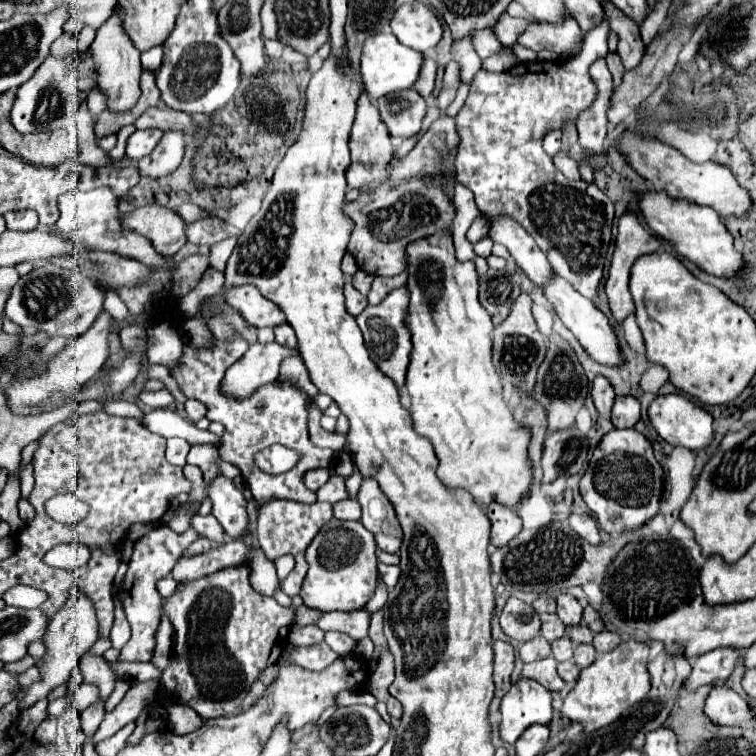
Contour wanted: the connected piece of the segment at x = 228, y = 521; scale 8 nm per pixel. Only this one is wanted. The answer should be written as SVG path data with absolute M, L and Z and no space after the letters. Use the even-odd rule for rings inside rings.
M223 474L215 476L209 484L209 500L213 502L213 516L231 538L241 538L247 528L247 500L235 488L233 480Z

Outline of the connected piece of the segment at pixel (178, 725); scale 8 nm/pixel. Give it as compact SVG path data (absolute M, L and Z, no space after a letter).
M179 702L169 706L169 720L175 724L173 728L175 734L187 734L201 726L201 718L195 714L195 710Z

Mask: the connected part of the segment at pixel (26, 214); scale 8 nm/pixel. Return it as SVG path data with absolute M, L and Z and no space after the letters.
M13 210L5 214L7 228L23 230L23 228L37 228L37 214L35 210Z

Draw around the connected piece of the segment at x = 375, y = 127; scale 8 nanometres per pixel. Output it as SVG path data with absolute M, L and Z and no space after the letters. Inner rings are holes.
M367 94L359 96L357 114L355 114L353 130L349 136L349 148L351 148L351 164L345 170L345 178L347 178L349 188L367 190L367 188L377 186L379 182L383 182L387 178L385 166L393 158L393 144L391 144L391 138L387 134L387 128L383 126L381 118L379 118L379 110L369 102Z

